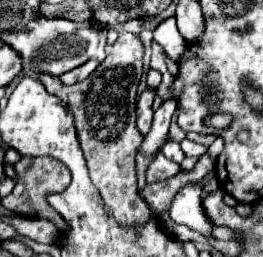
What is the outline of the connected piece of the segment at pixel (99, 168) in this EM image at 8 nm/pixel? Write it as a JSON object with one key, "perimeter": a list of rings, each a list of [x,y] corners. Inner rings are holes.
{"perimeter":[[[122,33],[112,47],[112,53],[98,65],[98,69],[84,81],[66,87],[58,77],[40,75],[46,91],[60,97],[70,111],[74,113],[78,139],[88,161],[92,183],[98,187],[104,197],[106,207],[112,211],[120,225],[136,225],[146,223],[154,217],[154,213],[146,207],[136,187],[136,169],[134,157],[138,147],[142,145],[142,135],[136,129],[136,87],[142,77],[142,61],[144,61],[144,45],[138,35]]]}

